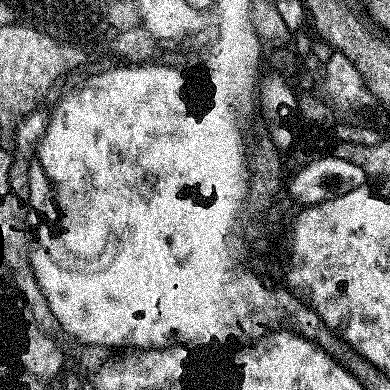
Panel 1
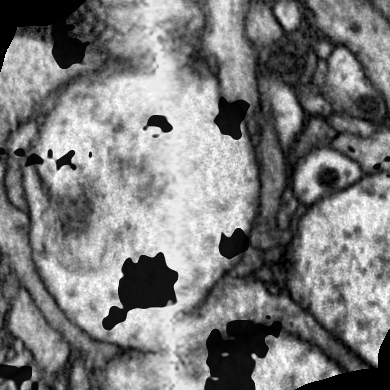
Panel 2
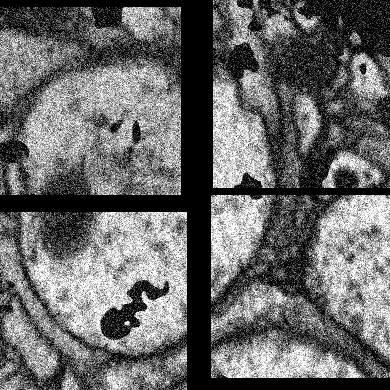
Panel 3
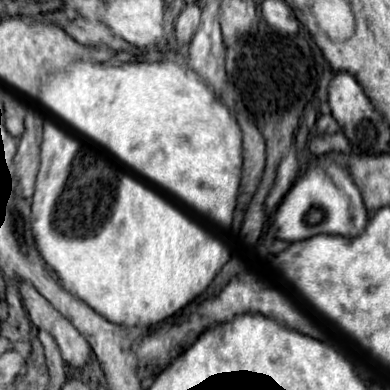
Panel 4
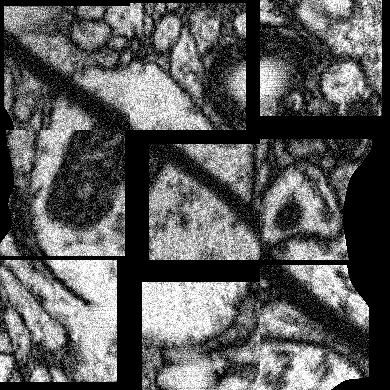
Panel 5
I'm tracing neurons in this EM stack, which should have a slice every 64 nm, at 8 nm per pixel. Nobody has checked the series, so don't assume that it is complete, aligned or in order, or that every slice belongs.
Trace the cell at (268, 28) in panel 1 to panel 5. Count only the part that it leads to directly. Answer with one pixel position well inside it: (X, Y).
(203, 25)

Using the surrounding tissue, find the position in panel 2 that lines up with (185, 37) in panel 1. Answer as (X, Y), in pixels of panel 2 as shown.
(176, 25)

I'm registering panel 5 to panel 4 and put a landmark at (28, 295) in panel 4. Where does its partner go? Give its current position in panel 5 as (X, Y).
(1, 275)

